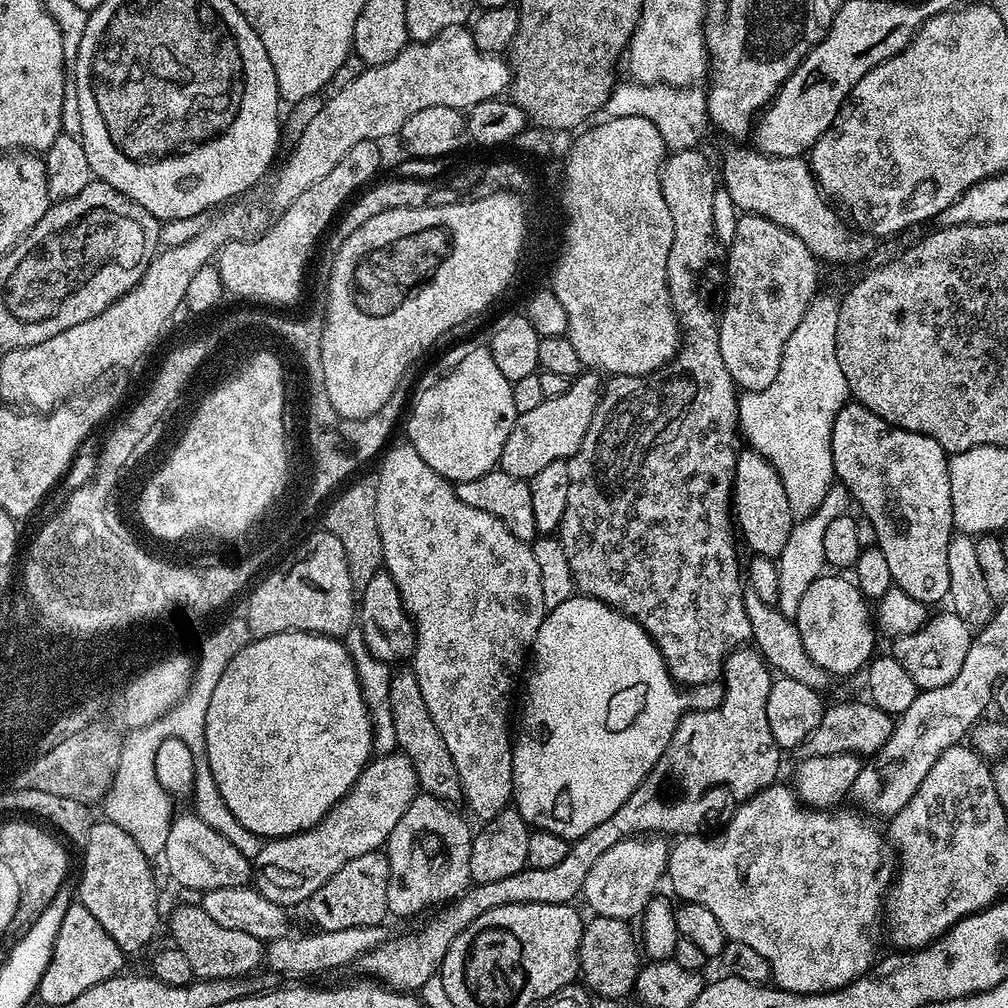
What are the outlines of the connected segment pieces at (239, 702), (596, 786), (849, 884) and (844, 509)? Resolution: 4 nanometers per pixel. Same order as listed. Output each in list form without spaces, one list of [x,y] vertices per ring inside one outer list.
[[[283,632],[253,639],[242,650],[238,650],[238,654],[230,658],[230,666],[222,670],[222,678],[218,678],[218,686],[214,686],[210,706],[206,706],[206,734],[202,755],[208,759],[205,760],[206,767],[218,786],[218,794],[222,794],[222,802],[226,802],[230,814],[234,814],[234,818],[238,818],[238,822],[242,822],[242,826],[246,826],[246,830],[250,830],[255,836],[270,841],[313,828],[354,786],[354,782],[374,756],[372,718],[368,714],[368,707],[356,677],[354,662],[344,643],[331,636],[316,636],[312,632]]]
[[[573,594],[568,600],[545,615],[542,626],[538,626],[538,634],[530,649],[530,667],[527,672],[528,689],[524,692],[524,709],[520,712],[520,725],[517,728],[515,725],[512,742],[511,803],[516,811],[522,814],[525,824],[536,830],[564,836],[570,842],[577,840],[582,834],[594,830],[594,826],[598,826],[601,822],[606,822],[606,818],[610,818],[610,814],[614,814],[614,810],[618,810],[618,806],[622,806],[622,802],[626,802],[626,798],[630,798],[630,794],[634,794],[634,790],[638,790],[638,786],[646,778],[646,774],[650,774],[650,770],[654,770],[658,758],[662,758],[678,722],[687,712],[714,710],[724,697],[723,687],[716,682],[697,684],[685,690],[672,679],[658,646],[648,637],[646,630],[642,630],[642,626],[638,626],[638,622],[624,616],[616,608],[611,608],[610,605],[595,600],[593,596],[583,594]]]
[[[777,782],[769,786],[769,788],[764,788],[758,794],[754,794],[750,797],[745,804],[740,805],[739,808],[735,809],[727,817],[726,823],[717,831],[715,834],[701,834],[699,836],[682,836],[679,837],[671,845],[668,854],[668,870],[666,873],[667,883],[672,883],[672,888],[681,897],[681,901],[687,902],[689,904],[697,904],[698,906],[706,906],[706,910],[710,910],[710,914],[714,914],[714,918],[718,918],[718,922],[722,922],[722,930],[726,935],[728,935],[729,940],[737,940],[738,942],[746,942],[746,946],[752,947],[754,950],[758,950],[758,954],[762,954],[762,958],[766,958],[766,962],[770,966],[772,971],[770,980],[775,987],[782,989],[784,992],[797,992],[805,996],[806,994],[818,994],[819,992],[836,992],[839,988],[846,987],[850,982],[854,982],[859,976],[864,976],[868,973],[868,969],[872,967],[874,963],[874,955],[872,956],[872,927],[876,924],[876,919],[881,919],[882,916],[882,905],[886,900],[886,893],[889,891],[890,885],[894,880],[894,868],[888,865],[888,860],[884,857],[884,844],[886,848],[886,840],[880,832],[875,828],[873,821],[869,819],[867,815],[861,814],[859,811],[851,810],[852,812],[840,812],[841,810],[821,810],[819,808],[810,808],[807,806],[802,806],[800,801],[796,799],[795,791],[791,787],[788,788],[783,782]]]
[[[834,482],[822,500],[822,506],[814,510],[814,514],[797,519],[790,530],[790,538],[786,538],[786,546],[782,548],[782,554],[776,560],[778,570],[778,598],[775,605],[784,616],[796,617],[801,605],[802,597],[806,590],[820,576],[826,572],[826,549],[824,547],[824,537],[826,529],[834,518],[842,518],[849,515],[854,501],[852,495],[846,490],[846,486],[839,482]]]

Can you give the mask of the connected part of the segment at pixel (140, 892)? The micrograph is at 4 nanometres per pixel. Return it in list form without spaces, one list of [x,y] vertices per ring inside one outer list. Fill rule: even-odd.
[[[106,818],[97,819],[90,826],[88,841],[82,845],[82,852],[84,865],[78,870],[78,903],[86,906],[90,914],[94,914],[102,930],[106,930],[106,934],[110,934],[110,938],[118,942],[118,946],[125,954],[142,951],[155,938],[156,927],[159,924],[161,927],[162,924],[160,908],[156,905],[156,880],[152,877],[153,861],[146,854],[142,854],[142,850],[138,850],[138,842],[134,842],[134,838],[130,838],[130,834],[122,830],[122,826]]]

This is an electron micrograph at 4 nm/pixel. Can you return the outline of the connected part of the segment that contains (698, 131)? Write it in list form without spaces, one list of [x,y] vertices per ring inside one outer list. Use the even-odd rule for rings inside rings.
[[[621,83],[608,103],[611,117],[644,117],[655,122],[669,151],[695,149],[702,136],[708,131],[707,93],[699,87],[674,88],[666,84]]]

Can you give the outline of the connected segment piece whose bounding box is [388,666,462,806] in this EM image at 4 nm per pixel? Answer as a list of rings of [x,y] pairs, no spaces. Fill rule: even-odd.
[[[404,666],[401,668],[404,668],[401,672],[396,670],[392,673],[390,698],[388,699],[390,702],[390,714],[394,718],[396,747],[403,752],[406,758],[410,758],[410,762],[414,766],[416,783],[423,795],[443,800],[449,806],[459,805],[462,800],[462,793],[460,791],[458,770],[454,767],[454,758],[450,758],[450,749],[446,746],[446,741],[442,738],[442,734],[438,734],[438,726],[434,726],[434,722],[430,718],[430,710],[426,710],[426,702],[422,699],[422,690],[418,690],[418,680],[412,673],[411,667]]]

